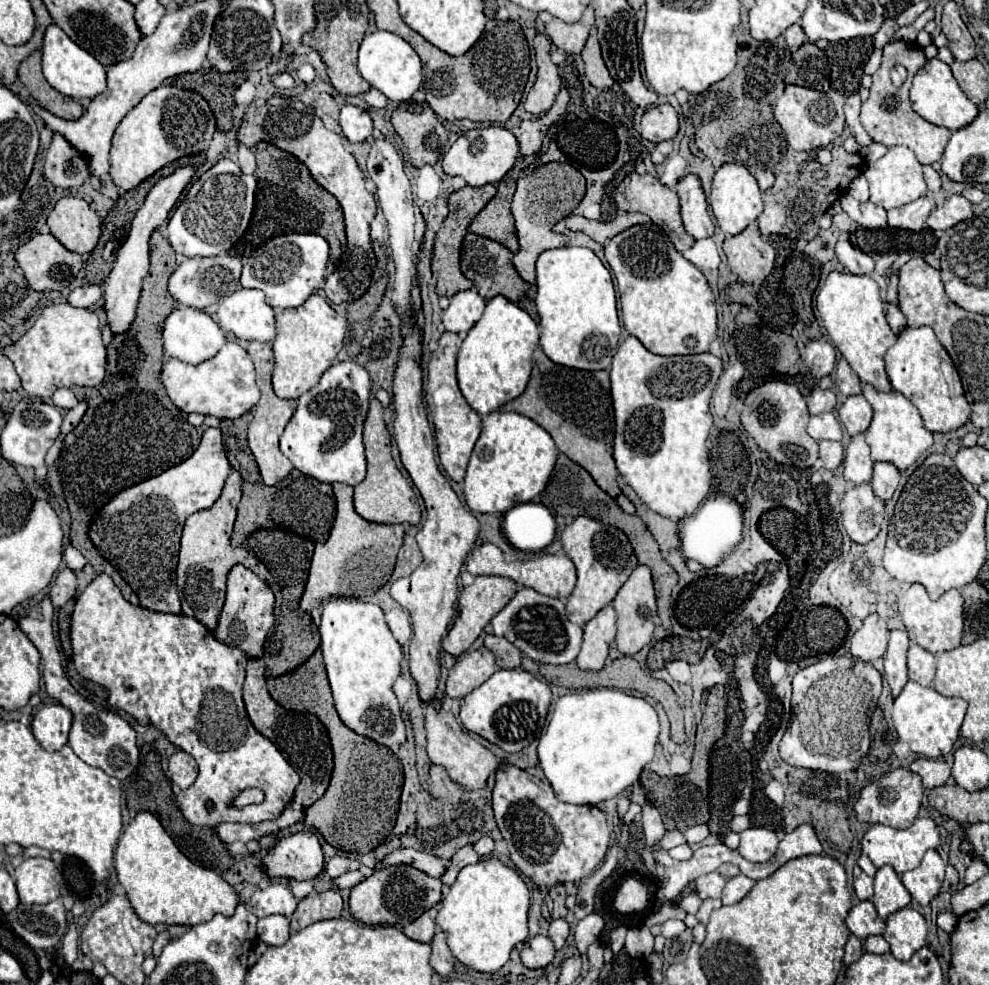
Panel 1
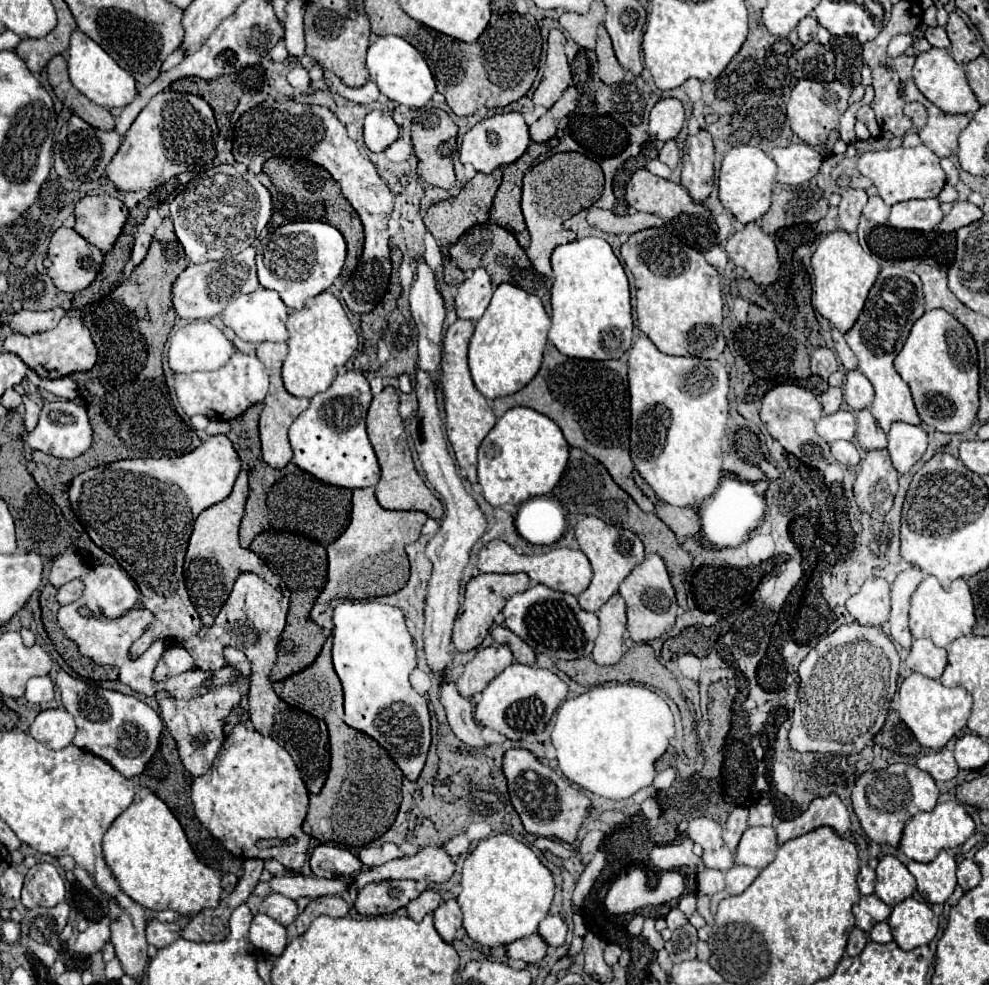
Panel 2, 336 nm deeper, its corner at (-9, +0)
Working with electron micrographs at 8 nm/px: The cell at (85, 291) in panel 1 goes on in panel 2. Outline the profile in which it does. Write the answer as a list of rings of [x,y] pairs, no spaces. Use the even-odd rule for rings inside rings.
[[[55,307],[55,309],[49,309],[45,313],[21,309],[19,313],[3,313],[1,315],[1,323],[7,323],[17,333],[33,335],[37,331],[53,329],[61,321],[63,315],[65,315],[65,309],[63,307]]]

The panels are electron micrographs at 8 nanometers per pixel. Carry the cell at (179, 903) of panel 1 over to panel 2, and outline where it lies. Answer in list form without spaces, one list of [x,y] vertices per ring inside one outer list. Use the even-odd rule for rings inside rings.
[[[149,793],[145,799],[135,801],[129,805],[129,809],[125,809],[109,827],[109,831],[103,837],[103,853],[105,853],[105,861],[109,865],[109,869],[113,871],[119,887],[139,905],[143,905],[149,911],[165,911],[165,909],[173,909],[179,915],[195,915],[203,909],[211,909],[217,907],[221,901],[221,873],[207,867],[205,863],[201,863],[185,833],[183,827],[179,825],[179,821],[175,819],[175,815],[169,811],[169,807],[153,793]]]

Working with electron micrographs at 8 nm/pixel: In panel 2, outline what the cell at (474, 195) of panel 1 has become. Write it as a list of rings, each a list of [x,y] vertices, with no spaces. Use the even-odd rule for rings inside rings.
[[[495,169],[493,173],[489,175],[483,175],[483,173],[477,173],[461,191],[457,197],[453,199],[447,199],[447,201],[441,201],[441,203],[435,203],[429,207],[427,211],[427,217],[425,217],[425,227],[439,239],[441,243],[441,251],[443,251],[443,267],[445,267],[445,283],[447,285],[459,285],[463,283],[465,279],[465,273],[461,269],[457,269],[451,261],[449,261],[449,253],[447,253],[447,247],[453,245],[469,227],[477,225],[477,223],[485,223],[489,219],[489,209],[491,209],[491,203],[493,203],[493,197],[499,189],[499,183],[501,183],[501,169]]]

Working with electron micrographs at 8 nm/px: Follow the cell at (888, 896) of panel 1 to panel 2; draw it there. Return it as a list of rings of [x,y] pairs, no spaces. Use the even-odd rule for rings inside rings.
[[[885,855],[875,871],[875,895],[889,907],[895,907],[895,903],[901,903],[903,899],[909,899],[917,889],[915,877],[907,871],[905,863],[893,855]]]

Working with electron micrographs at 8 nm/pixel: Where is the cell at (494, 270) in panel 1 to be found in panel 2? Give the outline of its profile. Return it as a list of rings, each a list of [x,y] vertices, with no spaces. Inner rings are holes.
[[[483,223],[483,225],[471,227],[469,231],[465,231],[459,237],[457,243],[453,243],[449,247],[449,255],[451,255],[451,261],[461,271],[475,271],[479,267],[487,269],[487,273],[491,275],[491,281],[493,281],[495,287],[501,285],[501,283],[511,283],[515,287],[525,289],[527,293],[537,295],[543,301],[545,311],[551,313],[551,303],[549,303],[549,287],[551,287],[551,281],[533,269],[533,265],[527,259],[527,253],[523,251],[523,247],[503,227],[499,227],[495,223]]]

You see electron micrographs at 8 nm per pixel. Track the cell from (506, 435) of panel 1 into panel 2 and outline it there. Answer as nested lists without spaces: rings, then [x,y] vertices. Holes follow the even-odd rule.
[[[529,407],[509,409],[489,431],[479,447],[479,485],[493,507],[521,505],[523,501],[547,495],[561,479],[569,459],[569,445],[549,417]]]

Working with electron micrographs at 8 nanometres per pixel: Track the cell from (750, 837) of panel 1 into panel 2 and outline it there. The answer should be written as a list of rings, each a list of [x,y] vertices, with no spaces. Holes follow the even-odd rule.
[[[749,827],[739,841],[735,861],[761,871],[775,859],[777,849],[779,843],[773,827]]]

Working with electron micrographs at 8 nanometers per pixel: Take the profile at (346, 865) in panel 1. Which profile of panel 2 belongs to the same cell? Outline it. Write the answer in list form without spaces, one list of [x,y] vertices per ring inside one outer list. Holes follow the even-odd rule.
[[[385,843],[383,847],[363,847],[363,849],[359,849],[357,855],[359,855],[363,867],[365,867],[365,869],[371,869],[371,867],[379,867],[379,865],[391,861],[391,859],[401,857],[403,853],[399,851],[397,845]]]

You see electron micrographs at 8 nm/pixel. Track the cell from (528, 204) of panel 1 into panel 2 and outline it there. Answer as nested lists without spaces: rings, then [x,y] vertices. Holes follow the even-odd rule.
[[[581,153],[553,155],[525,173],[521,207],[523,207],[523,217],[531,235],[529,259],[541,275],[551,277],[549,257],[553,249],[575,239],[573,231],[563,229],[563,221],[583,209],[589,209],[601,197],[601,191],[603,191],[603,171],[599,163],[591,161],[589,157]]]

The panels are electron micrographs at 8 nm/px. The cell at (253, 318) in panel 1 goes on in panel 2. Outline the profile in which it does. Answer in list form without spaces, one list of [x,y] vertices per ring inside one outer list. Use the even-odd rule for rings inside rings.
[[[259,287],[257,291],[249,293],[249,295],[239,295],[223,311],[223,323],[227,327],[231,327],[239,339],[251,341],[251,343],[287,343],[287,341],[270,342],[285,341],[287,339],[285,321],[287,321],[285,303],[277,295],[277,291],[269,291],[269,289],[263,289],[263,287]]]

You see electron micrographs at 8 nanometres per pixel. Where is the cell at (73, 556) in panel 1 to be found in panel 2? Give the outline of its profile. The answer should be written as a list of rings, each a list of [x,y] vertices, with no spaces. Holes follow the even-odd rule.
[[[61,399],[61,401],[53,401],[53,403],[43,405],[37,427],[27,435],[27,445],[31,449],[51,453],[51,455],[61,457],[61,459],[75,459],[89,449],[91,439],[93,439],[91,433],[93,431],[91,431],[85,407],[79,407],[73,401]]]

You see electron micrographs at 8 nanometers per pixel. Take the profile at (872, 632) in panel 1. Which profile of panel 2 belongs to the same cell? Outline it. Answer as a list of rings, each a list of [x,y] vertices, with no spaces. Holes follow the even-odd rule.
[[[885,579],[867,581],[857,595],[847,601],[851,617],[865,627],[883,627],[891,613],[889,583]]]

